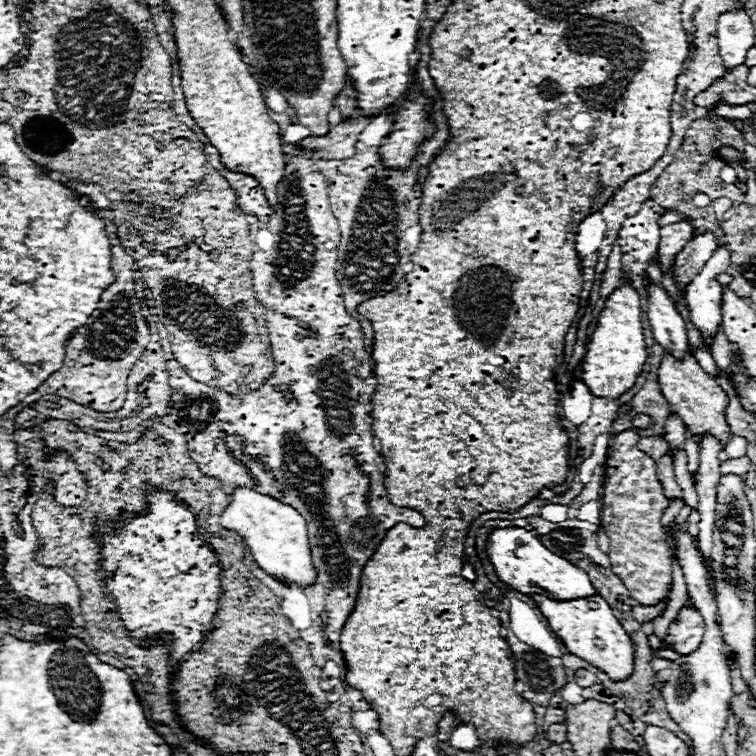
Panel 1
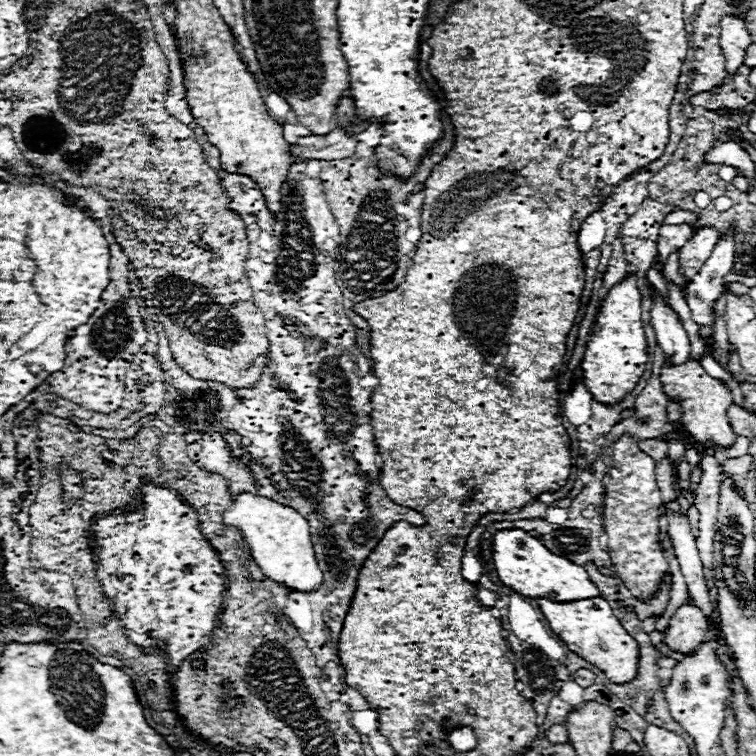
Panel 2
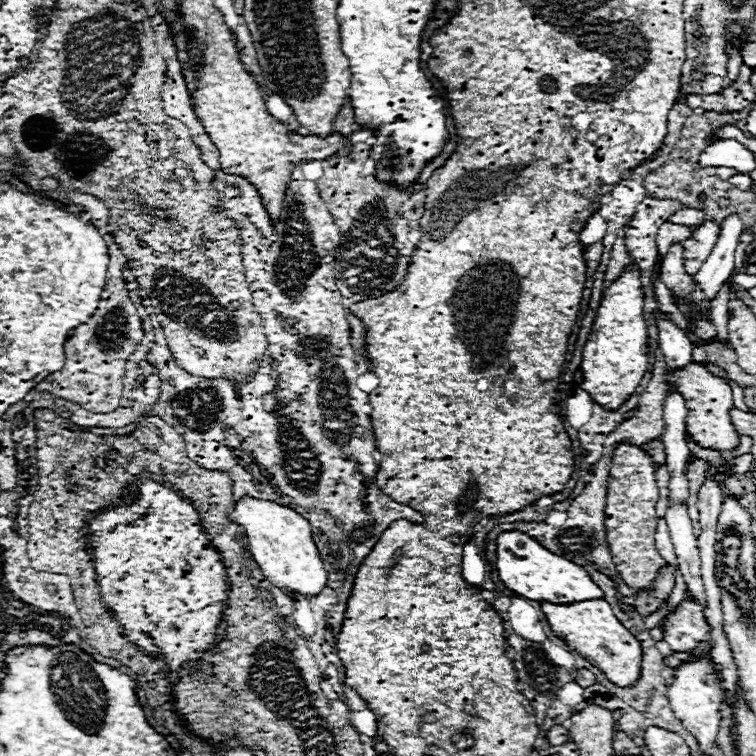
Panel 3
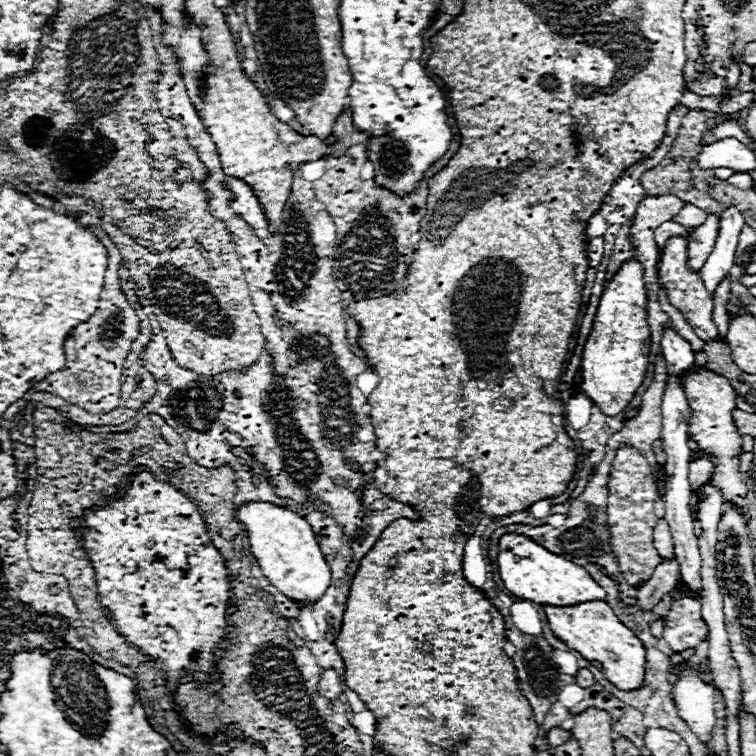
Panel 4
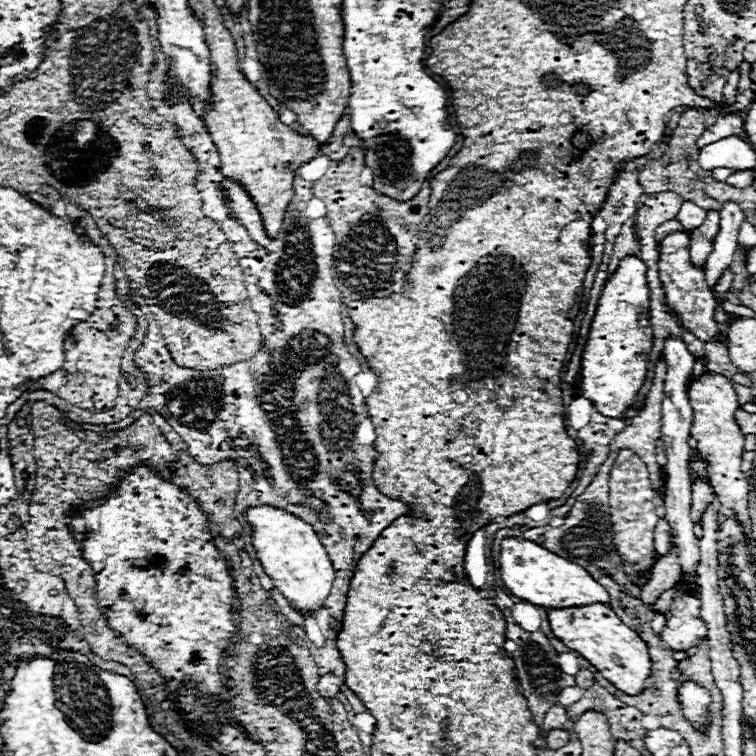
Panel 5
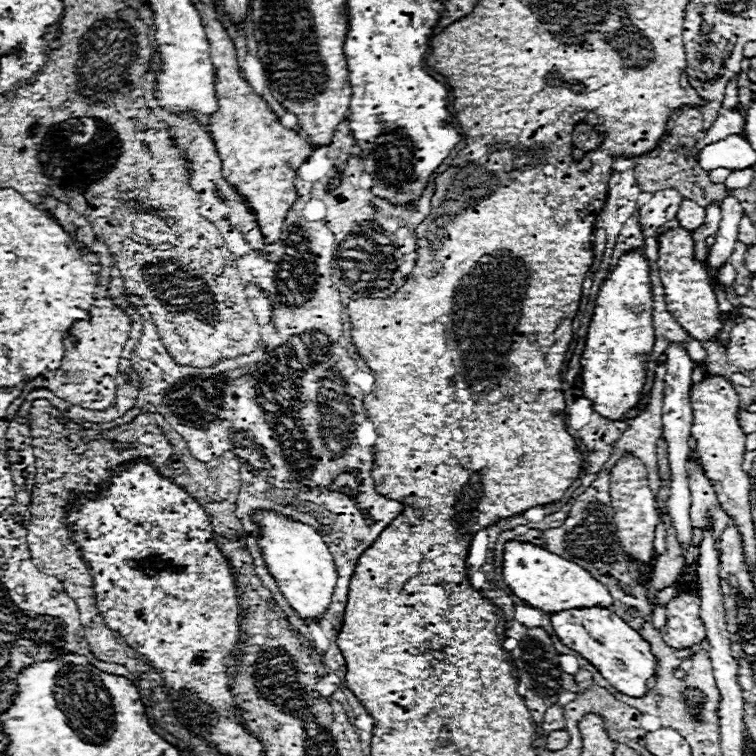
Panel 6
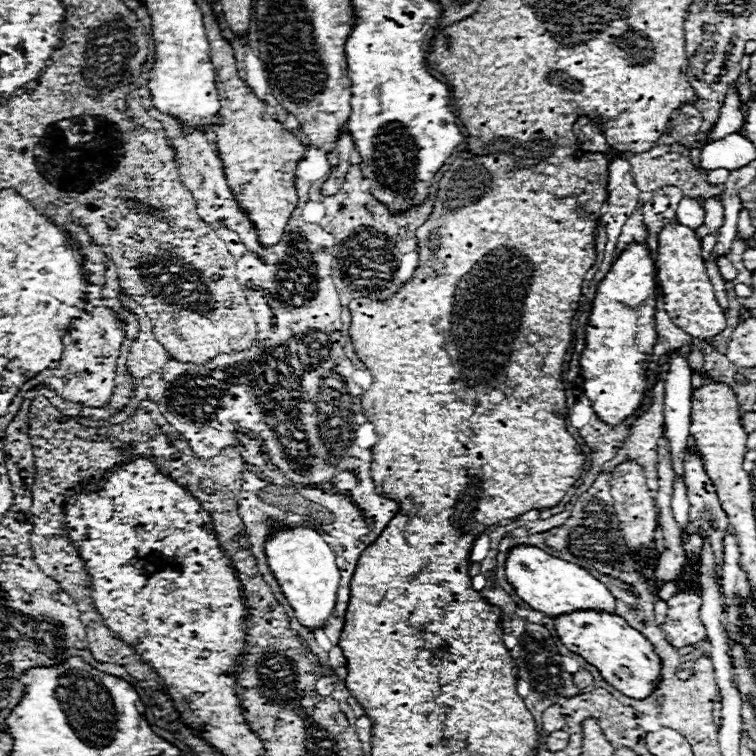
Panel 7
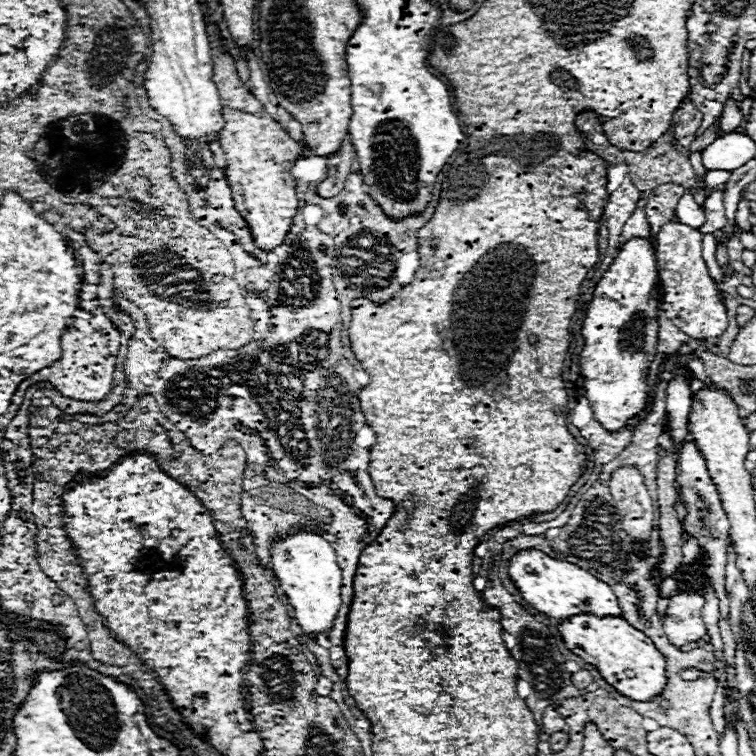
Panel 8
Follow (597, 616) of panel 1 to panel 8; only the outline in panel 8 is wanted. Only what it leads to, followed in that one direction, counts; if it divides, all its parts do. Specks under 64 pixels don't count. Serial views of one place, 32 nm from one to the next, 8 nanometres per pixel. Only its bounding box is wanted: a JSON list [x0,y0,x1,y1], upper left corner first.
[558,614,668,702]

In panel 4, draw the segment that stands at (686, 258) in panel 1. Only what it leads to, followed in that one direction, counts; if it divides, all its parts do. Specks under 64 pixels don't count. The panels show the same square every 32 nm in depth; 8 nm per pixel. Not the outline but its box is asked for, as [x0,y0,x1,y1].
[688,214,718,270]

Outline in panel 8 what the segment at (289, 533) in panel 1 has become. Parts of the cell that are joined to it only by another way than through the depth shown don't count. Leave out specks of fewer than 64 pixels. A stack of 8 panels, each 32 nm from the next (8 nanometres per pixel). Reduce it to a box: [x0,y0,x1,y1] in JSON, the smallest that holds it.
[270,532,342,640]

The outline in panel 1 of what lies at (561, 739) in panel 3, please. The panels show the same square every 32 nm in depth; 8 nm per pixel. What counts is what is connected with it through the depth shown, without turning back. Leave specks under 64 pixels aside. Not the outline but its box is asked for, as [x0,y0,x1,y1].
[546,724,566,742]

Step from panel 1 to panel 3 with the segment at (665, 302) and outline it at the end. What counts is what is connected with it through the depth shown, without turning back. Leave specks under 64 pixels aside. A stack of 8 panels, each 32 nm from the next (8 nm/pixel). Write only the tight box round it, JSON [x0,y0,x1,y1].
[658,318,692,370]

